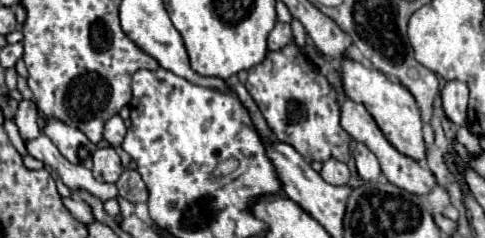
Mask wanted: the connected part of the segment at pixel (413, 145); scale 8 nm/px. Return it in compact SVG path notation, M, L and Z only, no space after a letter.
M351 58L343 60L341 76L343 76L345 94L353 102L359 102L359 104L363 104L367 108L367 112L375 118L379 130L391 142L391 146L395 146L401 154L413 158L415 162L425 162L427 148L425 148L423 134L421 134L421 126L423 126L421 124L421 112L419 112L411 92L405 86L393 84L391 80L387 80L381 72L369 70L361 62L355 62Z

